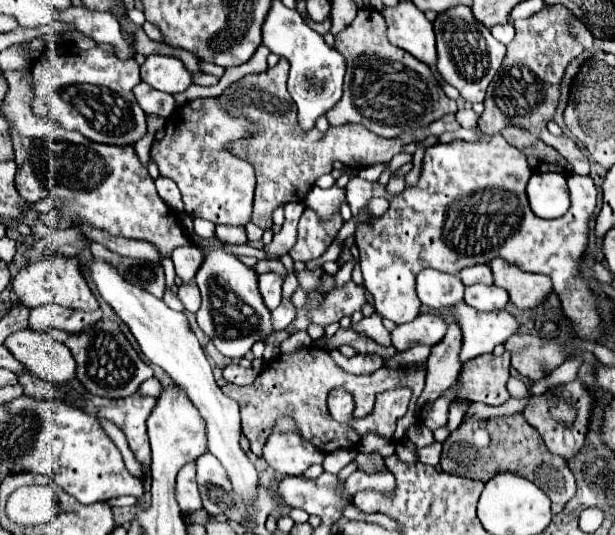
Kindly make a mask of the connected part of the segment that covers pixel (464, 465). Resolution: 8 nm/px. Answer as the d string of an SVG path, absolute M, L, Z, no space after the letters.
M523 414L501 416L491 420L467 418L443 442L441 468L447 474L473 478L481 482L487 482L497 472L515 472L537 484L551 498L553 514L561 512L567 500L571 500L575 494L575 478L567 462L561 456L553 456L545 448L539 432L523 418Z

